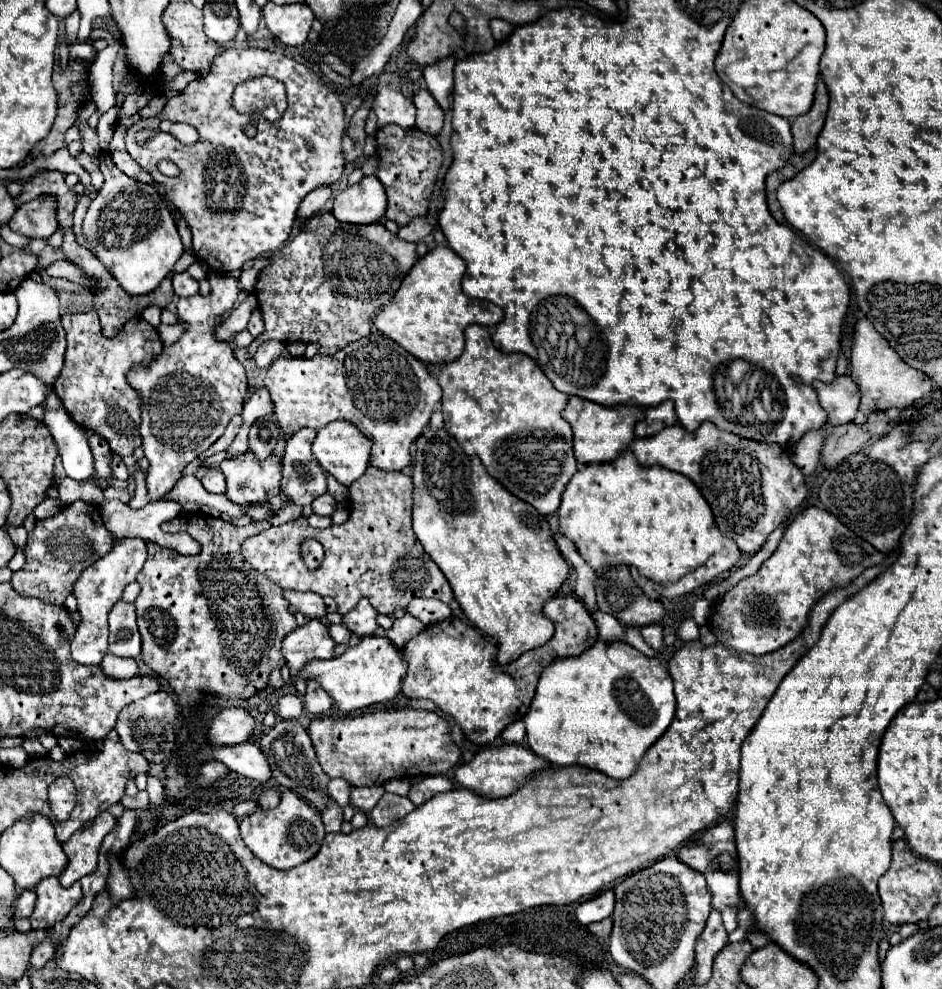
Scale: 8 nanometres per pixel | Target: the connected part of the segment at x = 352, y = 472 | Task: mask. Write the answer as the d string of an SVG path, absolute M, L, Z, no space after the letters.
M347 420L329 422L325 428L317 432L317 438L313 442L313 456L317 458L319 466L333 474L343 486L349 486L357 478L361 478L361 474L369 466L369 454L371 454L369 438L365 438L365 434L361 434L357 426Z

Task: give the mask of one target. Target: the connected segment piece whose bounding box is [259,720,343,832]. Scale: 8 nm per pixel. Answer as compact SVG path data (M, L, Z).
M281 720L277 722L261 740L259 740L259 748L263 750L263 754L269 758L269 764L273 766L273 778L293 790L295 794L299 794L303 800L307 800L311 806L315 806L321 812L323 824L327 832L339 832L341 824L343 824L343 810L341 806L327 794L327 784L329 778L325 776L325 772L321 770L311 740L307 736L307 730L299 724L299 720Z

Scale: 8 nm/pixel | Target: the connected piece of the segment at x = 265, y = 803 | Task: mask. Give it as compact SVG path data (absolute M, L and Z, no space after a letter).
M263 790L261 798L259 798L259 804L261 804L261 808L273 808L273 806L279 804L279 798L281 798L279 792L275 792L275 790Z

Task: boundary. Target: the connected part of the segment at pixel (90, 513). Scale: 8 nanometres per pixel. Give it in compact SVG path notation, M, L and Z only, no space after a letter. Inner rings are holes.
M77 500L77 502L61 508L59 514L45 518L45 520L37 520L35 530L29 532L29 540L27 540L27 550L25 550L27 564L19 572L13 572L11 586L15 588L17 594L21 594L25 598L39 598L45 604L59 604L61 606L61 604L65 604L65 598L73 592L73 584L79 578L79 574L87 566L97 562L101 556L105 556L111 548L113 548L113 538L111 538L109 530L105 530L105 524L101 522L99 508L93 504L87 504L83 500Z

